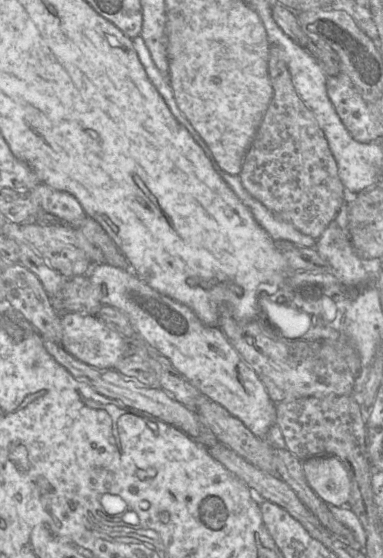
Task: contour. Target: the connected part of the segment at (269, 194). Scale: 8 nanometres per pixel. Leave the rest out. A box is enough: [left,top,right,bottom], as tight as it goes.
[239,45,347,240]

